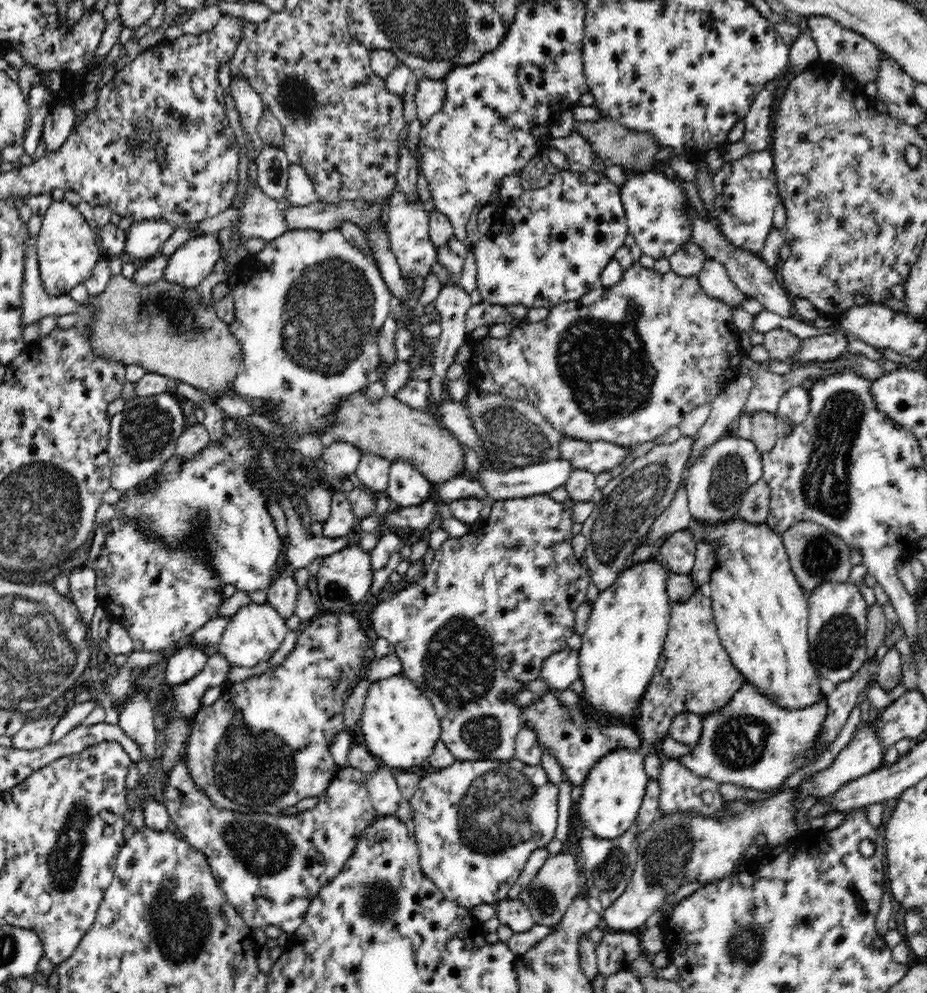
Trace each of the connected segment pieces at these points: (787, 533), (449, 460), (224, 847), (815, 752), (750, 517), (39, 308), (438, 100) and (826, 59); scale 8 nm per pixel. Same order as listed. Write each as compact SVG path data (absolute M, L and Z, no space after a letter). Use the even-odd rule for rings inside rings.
M812 521L797 522L782 532L783 543L789 556L792 572L807 594L826 582L848 583L852 562L851 548L834 532Z
M365 391L350 394L342 398L334 410L332 420L326 424L326 434L333 440L348 442L350 445L358 447L362 451L376 454L393 461L394 459L404 459L418 469L432 483L443 483L454 478L460 468L465 466L464 445L445 426L438 425L438 421L426 411L410 408L396 396L382 397L377 403L372 403Z
M180 755L167 776L162 794L164 805L172 822L176 824L176 833L206 855L225 899L236 909L246 926L252 931L256 928L278 926L285 933L292 934L303 923L311 900L320 888L344 868L360 835L378 815L366 788L366 775L358 768L341 767L336 776L332 777L324 794L319 796L316 806L296 815L280 817L266 813L244 814L214 806L209 796L196 788L183 761L183 755Z
M744 682L739 690L732 696L732 700L718 712L712 712L708 717L702 719L702 735L696 746L683 757L676 758L688 770L700 777L708 777L714 782L724 784L736 784L740 788L750 788L752 790L775 789L796 770L800 770L812 760L821 756L830 744L819 746L819 737L822 724L826 720L827 704L825 694L822 698L814 702L808 708L798 708L798 710L786 710L780 708L771 698L758 692L757 686Z
M760 479L746 490L736 517L748 524L765 522L769 513L770 501L771 488Z
M33 214L27 222L30 239L25 247L24 276L22 285L22 330L31 322L50 315L62 316L76 313L82 320L86 316L86 305L76 302L72 297L50 295L44 290L38 266L36 242L42 226L42 215Z
M419 78L414 101L417 105L417 120L423 126L428 124L428 120L442 109L444 98L446 98L444 81Z
M827 16L806 17L810 34L816 42L819 50L820 65L833 65L835 69L847 72L855 84L864 86L868 82L875 82L880 70L880 58L885 55L872 41L862 36L860 33L840 26L835 20Z

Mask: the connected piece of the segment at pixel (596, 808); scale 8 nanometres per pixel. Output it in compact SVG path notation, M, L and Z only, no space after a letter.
M620 748L608 752L590 769L581 786L577 811L583 826L589 828L596 837L615 839L634 826L650 780L644 768L646 749Z

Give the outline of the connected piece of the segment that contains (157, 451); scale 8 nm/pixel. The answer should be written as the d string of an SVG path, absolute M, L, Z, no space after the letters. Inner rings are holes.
M173 390L152 396L136 396L126 400L122 412L111 416L107 453L112 488L124 493L144 484L174 456L178 438L188 426L181 401Z

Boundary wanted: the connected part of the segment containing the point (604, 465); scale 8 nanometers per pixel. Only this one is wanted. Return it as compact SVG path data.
M563 434L560 438L560 458L570 461L575 469L600 473L614 470L626 460L626 453L631 447L596 440L588 442Z

